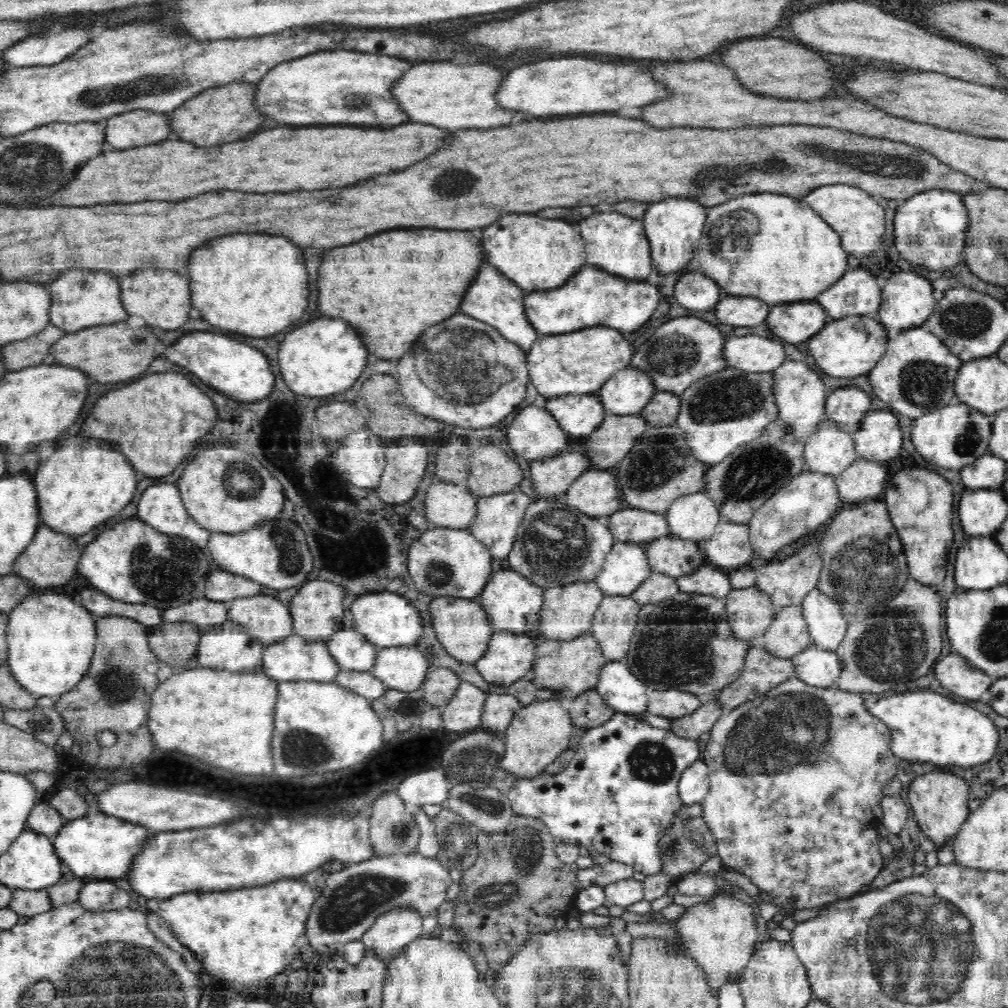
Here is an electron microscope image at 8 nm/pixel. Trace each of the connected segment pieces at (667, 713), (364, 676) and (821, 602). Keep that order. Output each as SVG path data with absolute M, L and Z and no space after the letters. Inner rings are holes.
M674 688L660 692L652 691L647 697L648 704L645 712L670 720L686 716L701 705L695 694L674 690Z
M341 670L335 680L336 684L371 701L382 699L388 689L384 682L372 675L371 671Z
M816 588L806 595L801 607L812 642L820 648L835 651L843 641L848 626L842 605Z

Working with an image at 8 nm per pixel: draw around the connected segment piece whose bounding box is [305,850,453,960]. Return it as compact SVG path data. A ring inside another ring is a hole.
M417 850L410 854L392 854L390 856L374 855L368 860L353 863L340 871L330 874L326 888L322 889L321 897L312 904L310 918L306 920L306 938L322 959L329 959L338 953L347 942L361 940L362 935L370 928L374 921L385 912L396 907L410 907L416 909L422 918L436 914L435 910L446 900L446 892L453 884L449 868L445 867L437 858L426 858Z

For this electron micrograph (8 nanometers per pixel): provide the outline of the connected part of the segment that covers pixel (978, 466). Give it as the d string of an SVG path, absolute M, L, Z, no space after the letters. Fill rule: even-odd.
M986 453L960 470L962 482L970 490L998 489L998 486L1004 484L1006 464L1004 459Z

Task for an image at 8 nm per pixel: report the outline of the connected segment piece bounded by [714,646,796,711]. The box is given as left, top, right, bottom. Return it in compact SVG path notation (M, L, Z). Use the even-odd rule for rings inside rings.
M752 646L742 674L714 695L724 710L732 710L796 676L794 670L791 659L774 657L760 646Z

